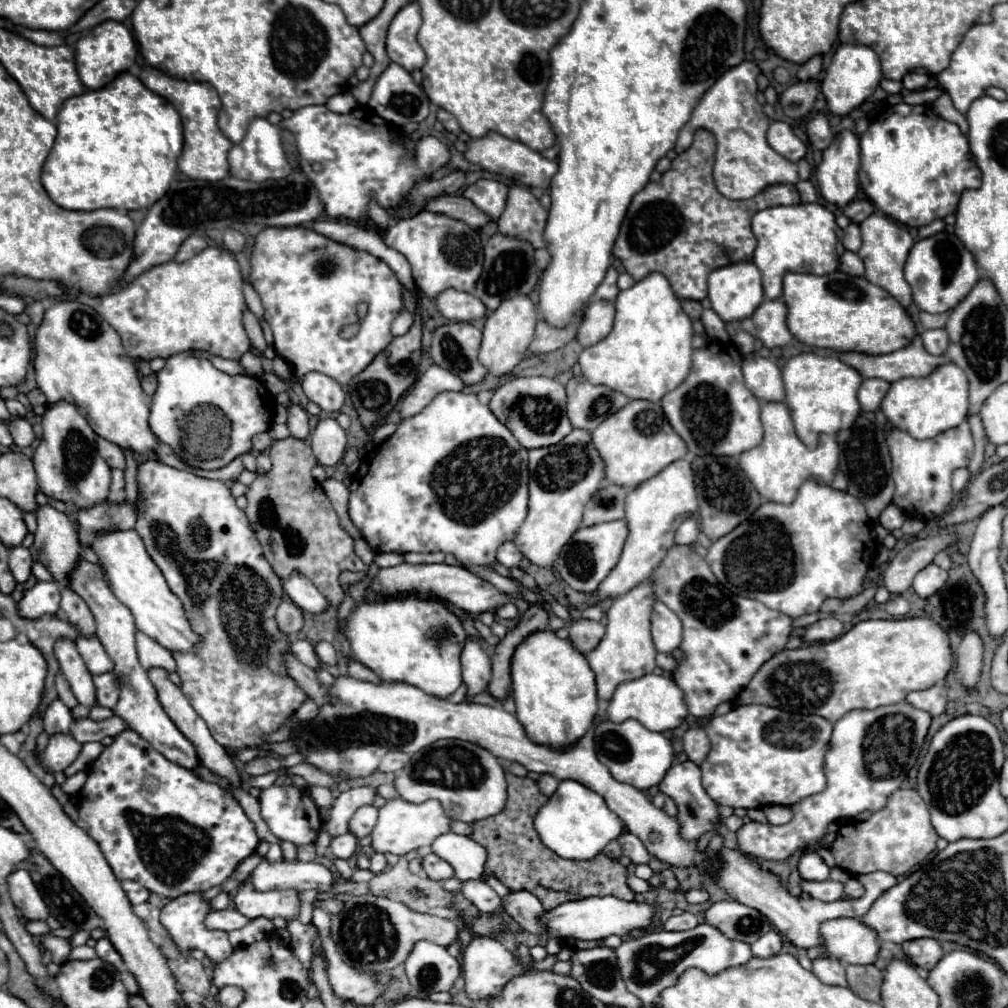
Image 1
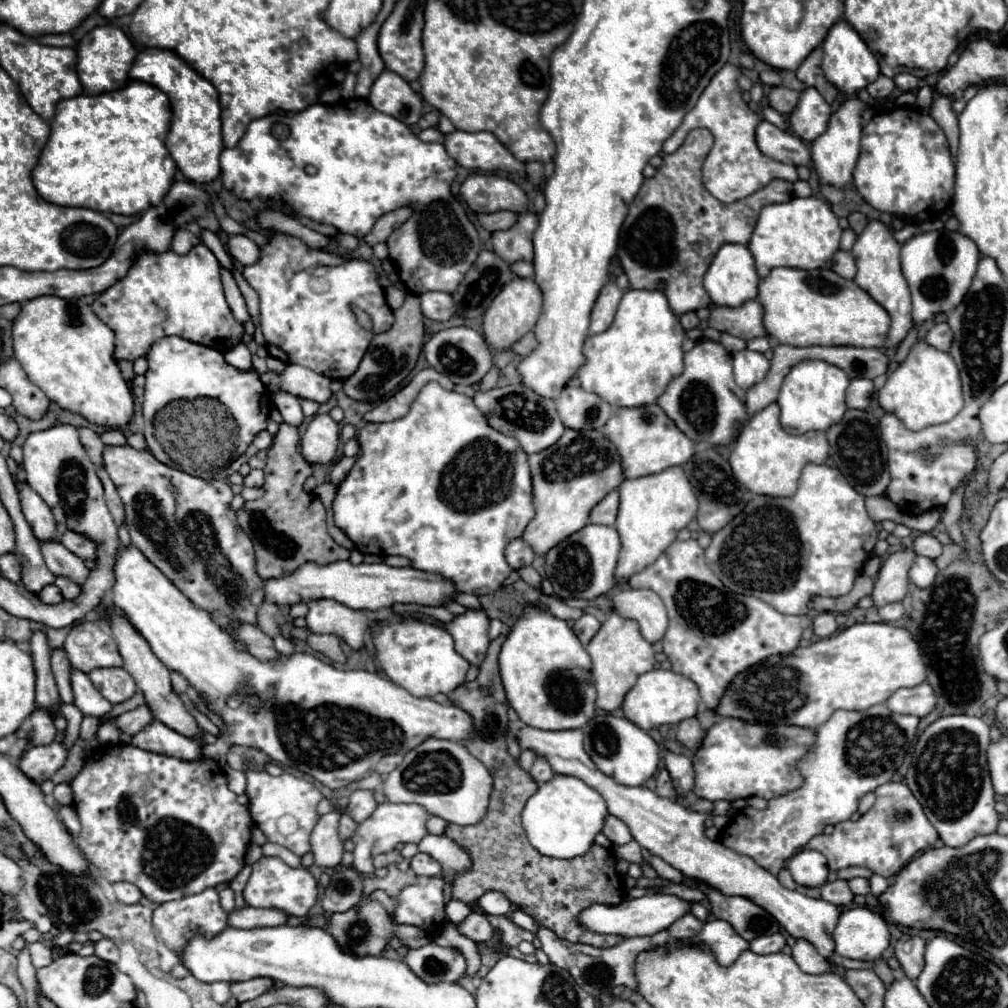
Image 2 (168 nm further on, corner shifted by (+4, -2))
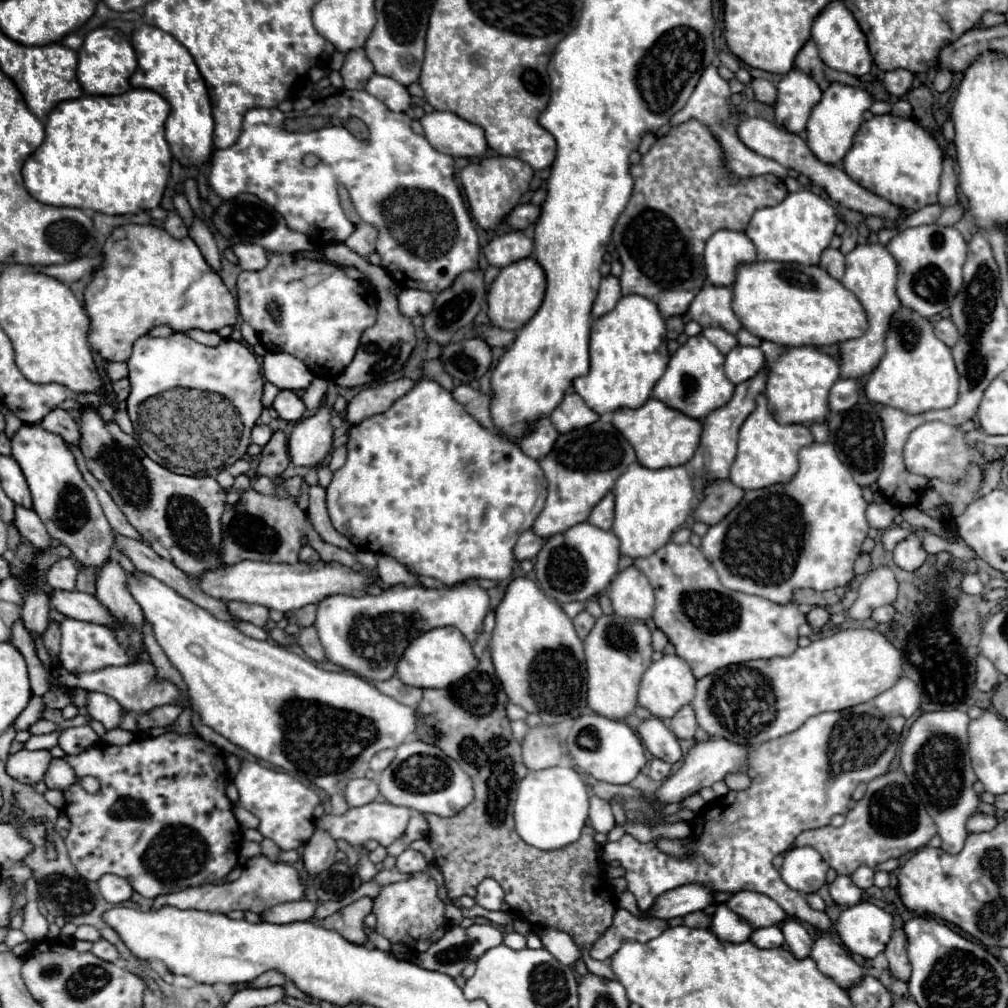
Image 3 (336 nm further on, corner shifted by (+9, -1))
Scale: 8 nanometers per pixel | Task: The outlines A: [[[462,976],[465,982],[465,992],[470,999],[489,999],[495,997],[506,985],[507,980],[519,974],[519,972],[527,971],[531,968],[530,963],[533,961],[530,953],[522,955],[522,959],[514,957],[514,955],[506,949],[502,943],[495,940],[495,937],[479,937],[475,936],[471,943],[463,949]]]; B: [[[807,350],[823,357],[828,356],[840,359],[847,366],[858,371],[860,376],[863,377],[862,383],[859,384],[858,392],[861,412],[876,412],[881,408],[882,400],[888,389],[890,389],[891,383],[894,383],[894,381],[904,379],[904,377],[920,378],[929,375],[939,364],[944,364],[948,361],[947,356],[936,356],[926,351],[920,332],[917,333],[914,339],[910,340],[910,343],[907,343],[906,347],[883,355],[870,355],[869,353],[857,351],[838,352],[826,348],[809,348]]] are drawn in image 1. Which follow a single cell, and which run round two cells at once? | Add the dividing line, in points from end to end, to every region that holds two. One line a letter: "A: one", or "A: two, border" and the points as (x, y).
A: one
B: two, border (863, 379), (878, 377), (884, 378), (890, 383)

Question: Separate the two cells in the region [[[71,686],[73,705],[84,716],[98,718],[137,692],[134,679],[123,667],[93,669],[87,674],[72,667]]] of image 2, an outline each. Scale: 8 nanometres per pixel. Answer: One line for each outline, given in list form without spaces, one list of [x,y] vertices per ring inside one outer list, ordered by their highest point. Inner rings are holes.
[[[71,668],[71,686],[73,705],[76,705],[84,716],[101,718],[113,708],[112,703],[96,690],[88,674],[80,669]]]
[[[123,667],[93,669],[87,674],[96,690],[112,706],[127,701],[137,692],[134,679]]]

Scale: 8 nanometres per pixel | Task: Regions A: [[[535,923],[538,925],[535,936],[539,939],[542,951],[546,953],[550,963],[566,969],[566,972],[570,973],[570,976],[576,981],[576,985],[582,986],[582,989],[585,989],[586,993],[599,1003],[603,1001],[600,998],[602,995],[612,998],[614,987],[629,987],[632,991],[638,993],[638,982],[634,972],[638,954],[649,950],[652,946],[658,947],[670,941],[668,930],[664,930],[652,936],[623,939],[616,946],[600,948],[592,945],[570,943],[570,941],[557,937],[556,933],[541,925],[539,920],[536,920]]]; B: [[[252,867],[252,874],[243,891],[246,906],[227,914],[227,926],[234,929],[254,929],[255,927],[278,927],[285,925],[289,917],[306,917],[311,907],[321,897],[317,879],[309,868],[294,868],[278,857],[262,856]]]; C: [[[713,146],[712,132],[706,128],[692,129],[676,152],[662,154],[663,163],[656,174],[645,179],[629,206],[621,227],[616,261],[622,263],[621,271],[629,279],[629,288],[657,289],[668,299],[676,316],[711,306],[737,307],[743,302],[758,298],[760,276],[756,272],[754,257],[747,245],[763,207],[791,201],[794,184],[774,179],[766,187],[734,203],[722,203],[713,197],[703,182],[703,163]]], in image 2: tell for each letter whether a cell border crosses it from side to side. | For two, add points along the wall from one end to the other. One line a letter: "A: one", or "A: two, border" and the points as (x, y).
A: one
B: two, border (246, 906), (275, 908), (289, 916)
C: two, border (746, 245), (728, 242), (713, 256), (702, 277), (702, 285), (710, 299), (711, 305)

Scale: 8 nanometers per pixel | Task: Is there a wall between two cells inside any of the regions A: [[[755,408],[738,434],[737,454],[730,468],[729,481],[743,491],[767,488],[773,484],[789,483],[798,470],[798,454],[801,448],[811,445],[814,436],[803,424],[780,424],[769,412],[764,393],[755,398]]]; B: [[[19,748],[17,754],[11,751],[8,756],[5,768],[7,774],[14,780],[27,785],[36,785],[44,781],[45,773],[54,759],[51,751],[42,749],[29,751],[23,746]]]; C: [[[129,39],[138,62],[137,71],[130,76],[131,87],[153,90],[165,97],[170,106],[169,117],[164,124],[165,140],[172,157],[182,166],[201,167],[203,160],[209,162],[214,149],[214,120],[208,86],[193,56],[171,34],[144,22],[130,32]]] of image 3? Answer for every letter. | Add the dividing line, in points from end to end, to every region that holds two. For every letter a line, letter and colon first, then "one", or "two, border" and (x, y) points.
A: one
B: one
C: one

